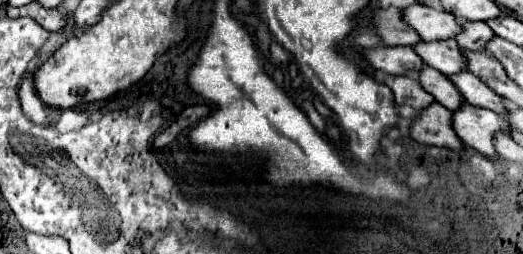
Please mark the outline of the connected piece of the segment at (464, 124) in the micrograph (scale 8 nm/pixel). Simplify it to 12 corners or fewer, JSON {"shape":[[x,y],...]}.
{"shape":[[465,103],[453,113],[463,143],[497,157],[493,139],[507,119]]}

